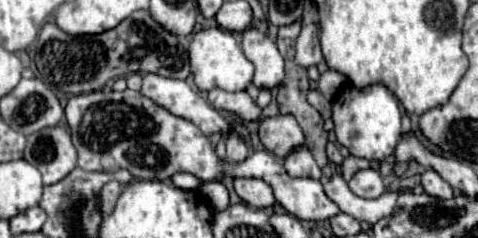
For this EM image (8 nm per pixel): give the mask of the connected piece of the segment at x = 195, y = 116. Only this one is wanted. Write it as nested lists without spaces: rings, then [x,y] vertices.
[[[144,74],[142,94],[154,100],[158,106],[166,108],[170,114],[190,120],[206,136],[232,132],[230,122],[216,108],[212,108],[198,92],[194,92],[184,80]]]

